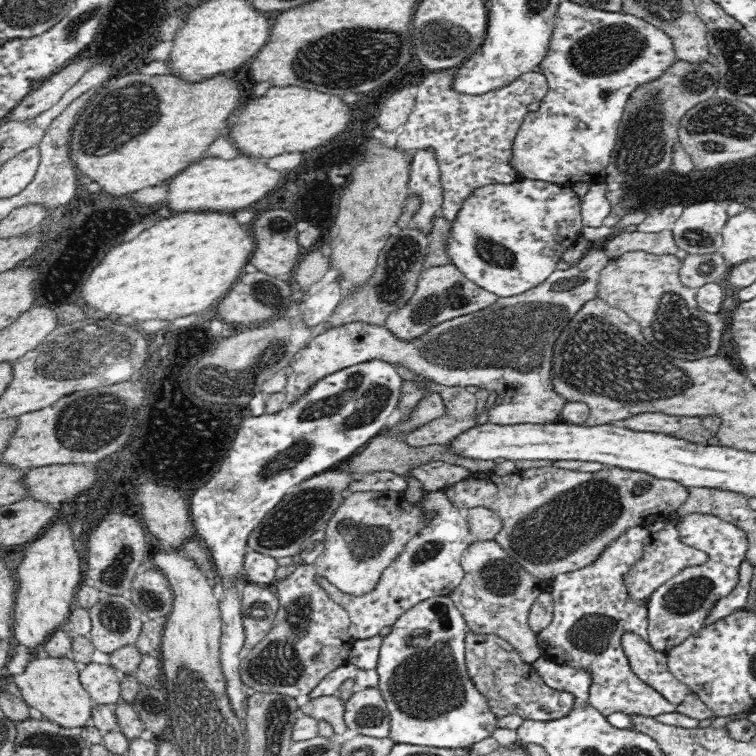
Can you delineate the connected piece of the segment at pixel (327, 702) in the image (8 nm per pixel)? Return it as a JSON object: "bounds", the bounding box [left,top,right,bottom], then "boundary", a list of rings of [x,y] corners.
{"bounds":[300,694,347,735],"boundary":[[[338,694],[326,695],[320,698],[310,698],[308,702],[300,707],[302,714],[309,715],[311,718],[327,720],[334,727],[336,735],[343,735],[347,730],[344,719],[345,701],[338,697]]]}

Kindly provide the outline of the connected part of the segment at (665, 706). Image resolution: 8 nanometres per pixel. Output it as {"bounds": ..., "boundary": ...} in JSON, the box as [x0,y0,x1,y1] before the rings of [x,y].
{"bounds":[537,527,677,718],"boundary":[[[647,527],[630,528],[606,546],[601,557],[592,565],[554,577],[550,584],[552,622],[537,633],[541,656],[558,665],[590,671],[592,686],[588,703],[606,718],[618,711],[650,717],[677,711],[677,705],[666,700],[653,686],[648,686],[634,674],[622,648],[622,636],[625,633],[636,633],[648,642],[647,600],[638,601],[630,597],[625,577],[642,561],[649,537],[650,530]]]}

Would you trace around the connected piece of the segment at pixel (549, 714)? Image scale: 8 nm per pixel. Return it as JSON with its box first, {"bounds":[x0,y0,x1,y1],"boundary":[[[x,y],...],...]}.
{"bounds":[465,631,577,720],"boundary":[[[468,631],[465,638],[465,657],[474,686],[482,690],[490,709],[498,718],[518,714],[526,720],[558,720],[568,717],[577,705],[576,697],[570,691],[559,691],[546,685],[531,663],[524,662],[518,651],[500,635]]]}

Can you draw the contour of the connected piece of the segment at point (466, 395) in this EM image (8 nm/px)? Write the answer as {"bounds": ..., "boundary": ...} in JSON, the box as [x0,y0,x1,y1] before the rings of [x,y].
{"bounds":[406,387,476,448],"boundary":[[[448,387],[441,393],[441,397],[445,405],[445,415],[410,432],[406,437],[408,446],[418,448],[418,446],[446,445],[457,438],[461,432],[466,432],[476,426],[476,417],[472,416],[476,410],[476,396],[473,393],[468,392],[465,387]]]}

